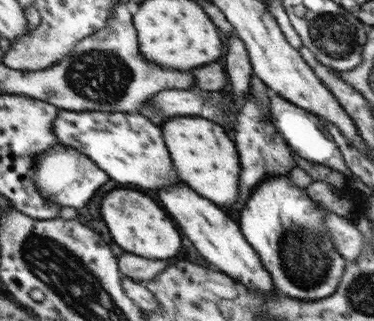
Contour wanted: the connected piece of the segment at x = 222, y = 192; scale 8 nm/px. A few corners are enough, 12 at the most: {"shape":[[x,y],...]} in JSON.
{"shape":[[171,117],[165,143],[181,181],[233,213],[242,167],[227,128]]}

